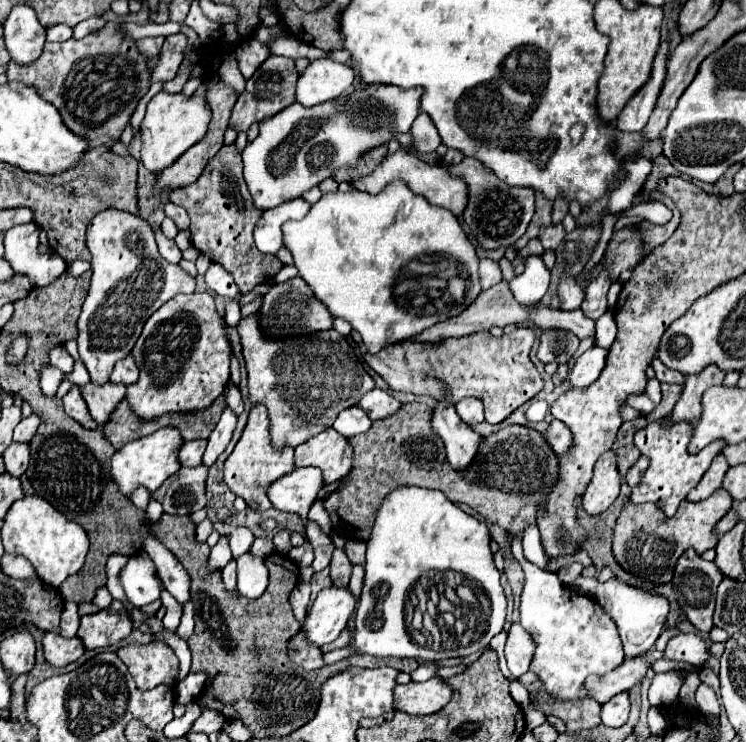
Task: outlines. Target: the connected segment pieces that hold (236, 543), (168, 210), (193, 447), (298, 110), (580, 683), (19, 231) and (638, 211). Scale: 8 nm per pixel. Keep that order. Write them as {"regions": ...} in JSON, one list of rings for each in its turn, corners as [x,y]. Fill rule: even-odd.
{"regions":[[[[245,526],[241,528],[235,528],[231,534],[229,534],[229,546],[231,546],[231,552],[233,552],[233,558],[239,558],[241,554],[249,552],[249,546],[253,542],[253,532]]],[[[167,202],[167,204],[165,204],[165,214],[177,224],[179,230],[189,228],[189,214],[187,214],[181,206],[175,206],[173,202]]],[[[191,440],[185,442],[185,446],[179,452],[179,460],[183,466],[199,466],[203,458],[203,450],[207,446],[207,440]]],[[[365,84],[355,88],[347,96],[337,96],[335,100],[327,100],[313,108],[305,108],[303,104],[295,102],[281,110],[279,114],[265,118],[259,124],[259,136],[247,144],[243,150],[243,164],[245,164],[245,182],[253,196],[253,202],[261,210],[275,208],[287,200],[299,198],[303,192],[311,190],[325,178],[331,178],[343,166],[357,166],[359,158],[373,150],[375,146],[383,146],[393,140],[401,132],[409,132],[413,120],[419,114],[423,90],[411,88],[403,90],[391,84]]],[[[513,538],[513,556],[521,562],[523,572],[525,572],[525,586],[523,586],[523,594],[521,594],[521,626],[535,640],[535,654],[531,658],[529,670],[533,674],[537,674],[537,678],[543,682],[543,688],[557,700],[587,698],[587,686],[585,686],[587,676],[595,674],[595,676],[603,678],[603,674],[609,674],[625,660],[623,644],[619,642],[619,634],[615,630],[613,618],[593,598],[577,594],[569,586],[561,584],[561,580],[555,572],[541,570],[539,566],[527,562],[521,552],[519,538]]],[[[35,222],[19,224],[5,234],[5,258],[15,272],[27,274],[33,286],[47,286],[67,269],[57,253],[39,254],[39,226]]],[[[649,201],[635,204],[632,208],[617,215],[616,221],[630,216],[637,216],[653,222],[653,224],[667,224],[671,220],[671,210],[659,201]]]]}

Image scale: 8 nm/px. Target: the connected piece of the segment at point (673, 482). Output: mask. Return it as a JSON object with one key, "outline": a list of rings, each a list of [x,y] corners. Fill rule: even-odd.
{"outline":[[[667,420],[653,422],[651,426],[645,426],[643,430],[637,430],[635,434],[635,446],[641,450],[643,456],[649,458],[649,468],[645,470],[641,482],[631,490],[631,502],[643,504],[643,502],[655,502],[667,516],[673,516],[679,502],[685,500],[689,490],[703,478],[707,468],[711,466],[713,458],[727,446],[727,442],[711,442],[711,446],[705,446],[697,454],[687,454],[687,446],[693,434],[693,424],[689,422],[675,422],[675,426],[667,424]]]}

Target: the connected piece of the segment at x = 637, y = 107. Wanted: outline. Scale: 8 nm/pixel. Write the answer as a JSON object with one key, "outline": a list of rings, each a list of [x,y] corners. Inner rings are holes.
{"outline":[[[667,24],[661,28],[661,44],[657,56],[653,60],[653,72],[649,80],[639,88],[639,92],[623,106],[619,112],[615,126],[623,132],[641,132],[643,126],[651,118],[651,110],[659,98],[659,90],[663,86],[663,78],[667,78],[667,58],[669,58],[669,40],[667,40]]]}

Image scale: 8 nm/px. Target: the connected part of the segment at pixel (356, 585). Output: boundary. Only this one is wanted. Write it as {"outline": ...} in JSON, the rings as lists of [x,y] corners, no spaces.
{"outline":[[[355,564],[353,566],[353,574],[351,574],[351,582],[349,582],[349,588],[355,596],[361,594],[361,586],[363,586],[363,576],[365,576],[365,570],[363,570],[363,564]]]}

